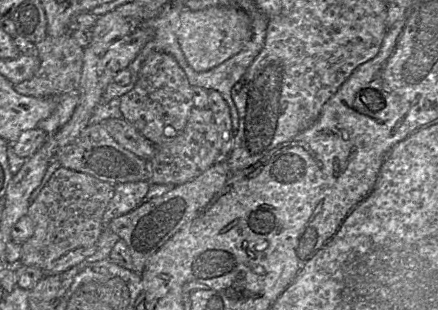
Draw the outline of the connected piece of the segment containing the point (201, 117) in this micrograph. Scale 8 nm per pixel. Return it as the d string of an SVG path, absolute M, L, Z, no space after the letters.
M194 107L187 124L178 136L171 141L157 145L150 159L153 184L180 185L188 182L208 170L223 158L221 137L212 110Z

